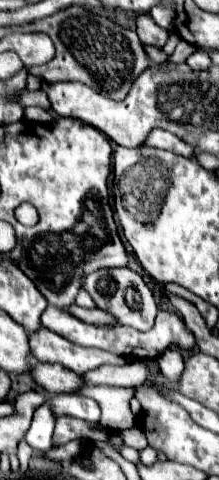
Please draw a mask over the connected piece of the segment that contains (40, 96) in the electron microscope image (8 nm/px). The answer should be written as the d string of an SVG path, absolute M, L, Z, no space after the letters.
M26 90L26 92L20 96L20 102L22 102L24 106L38 106L38 108L44 108L46 112L52 112L50 100L46 98L46 92L44 92L44 90L38 90L38 92Z

